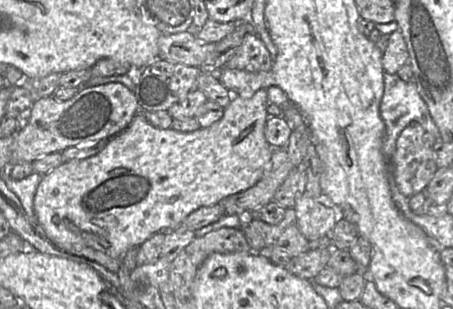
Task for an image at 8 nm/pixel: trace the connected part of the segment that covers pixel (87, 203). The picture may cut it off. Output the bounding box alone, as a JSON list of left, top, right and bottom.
[33,89,274,259]

